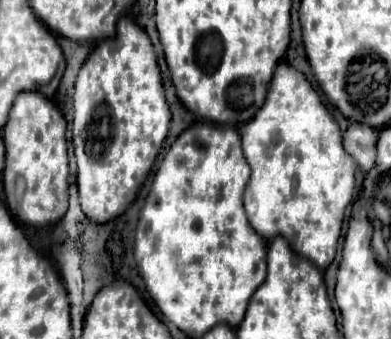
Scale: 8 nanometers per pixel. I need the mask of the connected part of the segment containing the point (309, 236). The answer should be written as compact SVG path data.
M280 63L268 85L266 101L242 127L242 147L244 155L252 167L250 181L244 191L244 207L250 225L264 239L276 235L286 237L292 249L302 257L310 259L318 269L326 269L336 253L336 243L342 229L342 219L348 203L354 195L354 159L342 147L342 133L322 103L320 95L312 89L302 71L290 63Z

